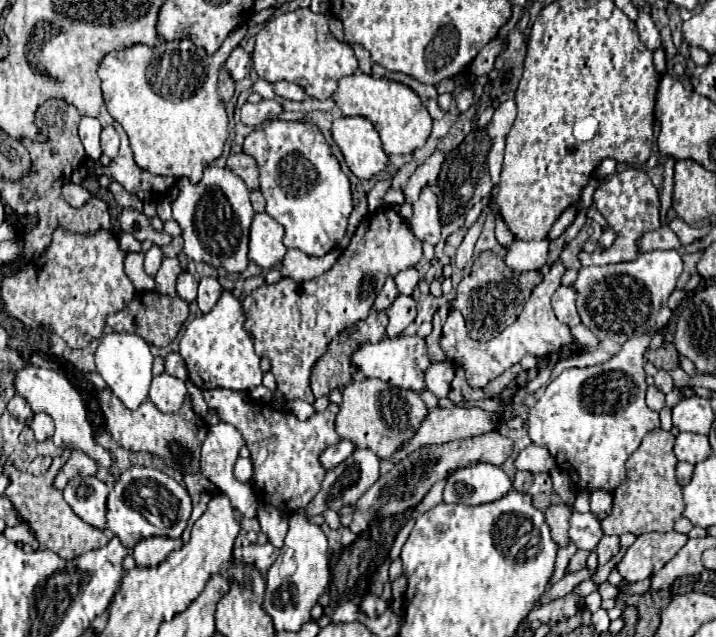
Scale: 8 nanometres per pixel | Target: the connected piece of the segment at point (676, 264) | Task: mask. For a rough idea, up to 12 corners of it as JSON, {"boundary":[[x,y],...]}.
{"boundary":[[678,251],[582,267],[580,319],[600,341],[644,335],[676,289]]}

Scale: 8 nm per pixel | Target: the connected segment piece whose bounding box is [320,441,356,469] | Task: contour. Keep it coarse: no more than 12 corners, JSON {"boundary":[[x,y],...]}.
{"boundary":[[340,441],[324,451],[326,469],[336,467],[354,453],[354,443]]}

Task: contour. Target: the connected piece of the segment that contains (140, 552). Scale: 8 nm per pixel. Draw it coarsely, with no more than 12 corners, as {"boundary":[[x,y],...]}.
{"boundary":[[142,539],[134,547],[138,567],[158,567],[182,539]]}

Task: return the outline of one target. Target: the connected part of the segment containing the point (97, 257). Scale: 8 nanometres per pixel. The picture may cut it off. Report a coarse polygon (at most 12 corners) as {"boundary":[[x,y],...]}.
{"boundary":[[56,229],[2,281],[4,311],[70,347],[136,289],[114,233]]}

